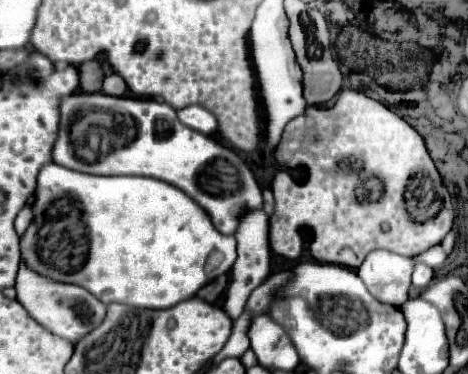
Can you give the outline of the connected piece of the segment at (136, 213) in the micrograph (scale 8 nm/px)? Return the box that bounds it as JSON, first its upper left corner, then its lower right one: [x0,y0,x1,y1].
[21,162,237,308]

